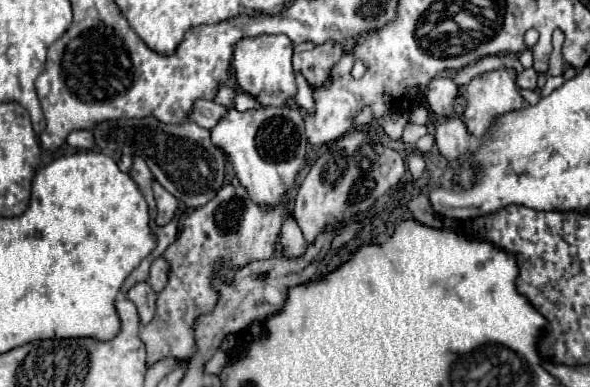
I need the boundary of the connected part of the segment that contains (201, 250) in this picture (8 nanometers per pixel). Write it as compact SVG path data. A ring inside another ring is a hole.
M223 185L205 207L185 215L179 237L163 253L171 263L169 283L157 295L157 313L153 321L141 327L141 339L147 345L147 365L167 357L189 361L195 355L195 319L213 311L219 299L213 279L223 279L223 283L229 285L233 283L235 271L245 267L245 263L269 259L275 253L283 217L283 205L277 209L261 209L247 199L243 187L233 185Z

